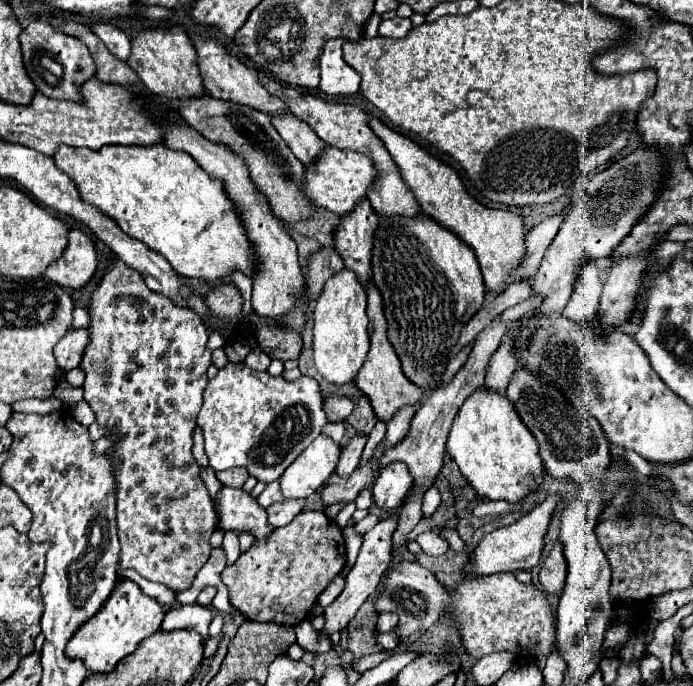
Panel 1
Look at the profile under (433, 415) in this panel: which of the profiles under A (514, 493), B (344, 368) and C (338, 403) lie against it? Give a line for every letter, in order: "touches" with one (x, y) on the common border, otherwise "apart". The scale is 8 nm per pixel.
A: touches (456, 414)
B: apart
C: apart

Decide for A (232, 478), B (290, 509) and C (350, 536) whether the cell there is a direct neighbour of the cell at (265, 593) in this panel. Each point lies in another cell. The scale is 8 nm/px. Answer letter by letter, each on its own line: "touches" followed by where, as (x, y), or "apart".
A: apart
B: touches (289, 522)
C: touches (345, 546)

